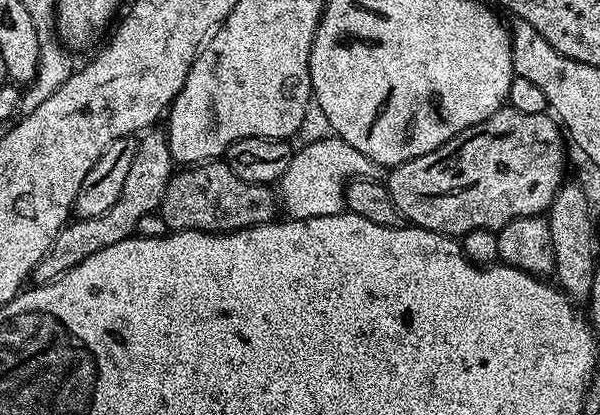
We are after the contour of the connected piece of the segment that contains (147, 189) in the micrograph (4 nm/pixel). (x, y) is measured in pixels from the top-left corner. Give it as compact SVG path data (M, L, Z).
M150 128L137 138L135 161L127 172L127 180L123 184L123 192L119 192L119 200L103 212L103 216L77 218L70 221L55 236L55 244L43 256L43 260L33 269L31 278L34 283L52 282L63 272L75 268L91 252L99 252L102 248L111 248L111 244L119 244L119 240L134 237L139 220L143 216L160 211L161 201L167 192L167 184L173 179L175 163L171 156L169 140L164 129Z

